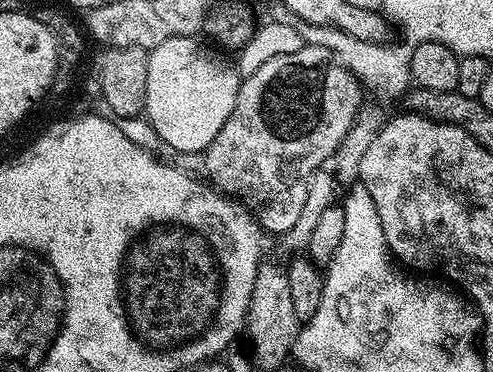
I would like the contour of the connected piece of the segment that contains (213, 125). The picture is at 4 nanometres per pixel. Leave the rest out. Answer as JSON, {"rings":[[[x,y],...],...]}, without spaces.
{"rings":[[[181,35],[165,39],[150,51],[144,115],[156,129],[159,140],[174,151],[205,152],[216,133],[224,129],[224,121],[228,121],[236,105],[239,68],[217,55],[222,53],[209,42],[200,40],[192,35]]]}

